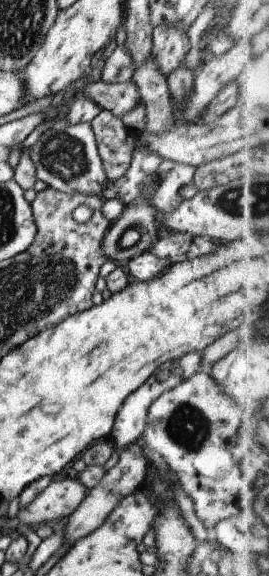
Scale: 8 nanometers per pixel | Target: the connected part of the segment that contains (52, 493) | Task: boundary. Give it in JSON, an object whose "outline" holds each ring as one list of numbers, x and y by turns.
{"outline":[[65,478,65,480,52,480,50,484,40,492,27,508,19,508,16,519,20,524,35,528,43,523,53,524,73,514,77,507,85,500,87,487,77,479]]}

